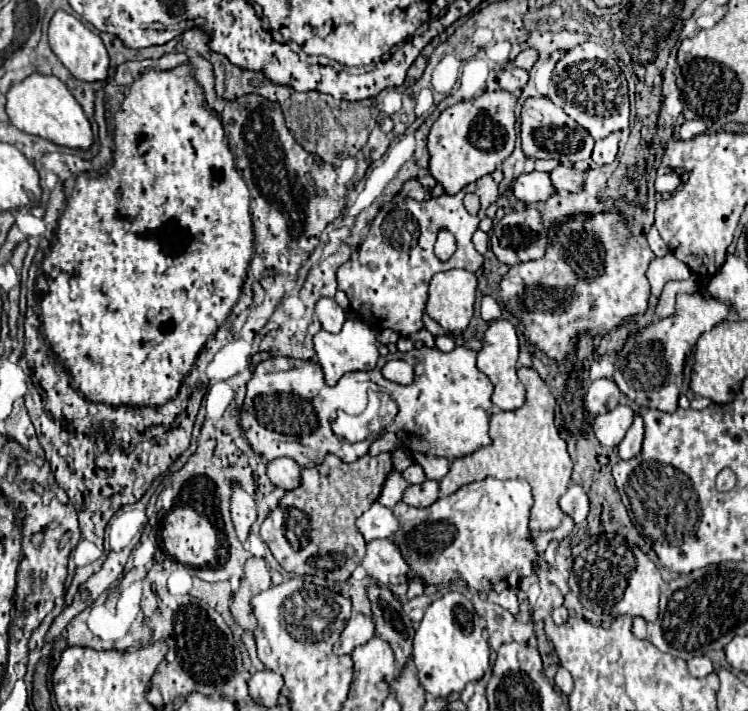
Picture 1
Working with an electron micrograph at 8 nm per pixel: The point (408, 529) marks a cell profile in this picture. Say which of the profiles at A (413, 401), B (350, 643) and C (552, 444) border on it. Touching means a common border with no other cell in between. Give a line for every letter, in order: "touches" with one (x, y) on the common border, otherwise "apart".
A: apart
B: apart
C: touches (503, 478)

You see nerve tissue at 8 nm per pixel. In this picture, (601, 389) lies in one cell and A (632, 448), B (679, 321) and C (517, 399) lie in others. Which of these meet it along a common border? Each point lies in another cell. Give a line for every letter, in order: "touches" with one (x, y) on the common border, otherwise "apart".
A: apart
B: touches (617, 386)
C: apart

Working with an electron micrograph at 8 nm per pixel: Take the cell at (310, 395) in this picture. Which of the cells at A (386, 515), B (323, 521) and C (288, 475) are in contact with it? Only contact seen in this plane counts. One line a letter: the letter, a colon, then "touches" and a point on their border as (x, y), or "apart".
A: apart
B: touches (338, 458)
C: touches (287, 457)

